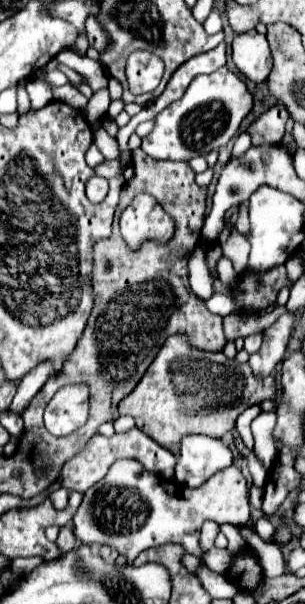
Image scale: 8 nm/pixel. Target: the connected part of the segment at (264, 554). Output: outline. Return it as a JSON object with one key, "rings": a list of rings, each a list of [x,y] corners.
{"rings":[[[244,527],[244,531],[242,531],[246,543],[250,543],[258,551],[258,557],[260,557],[260,563],[262,563],[262,569],[264,569],[264,575],[266,577],[284,575],[286,573],[286,559],[282,555],[280,547],[274,545],[274,543],[266,543],[256,533],[254,535],[252,533],[254,531],[250,527]]]}

